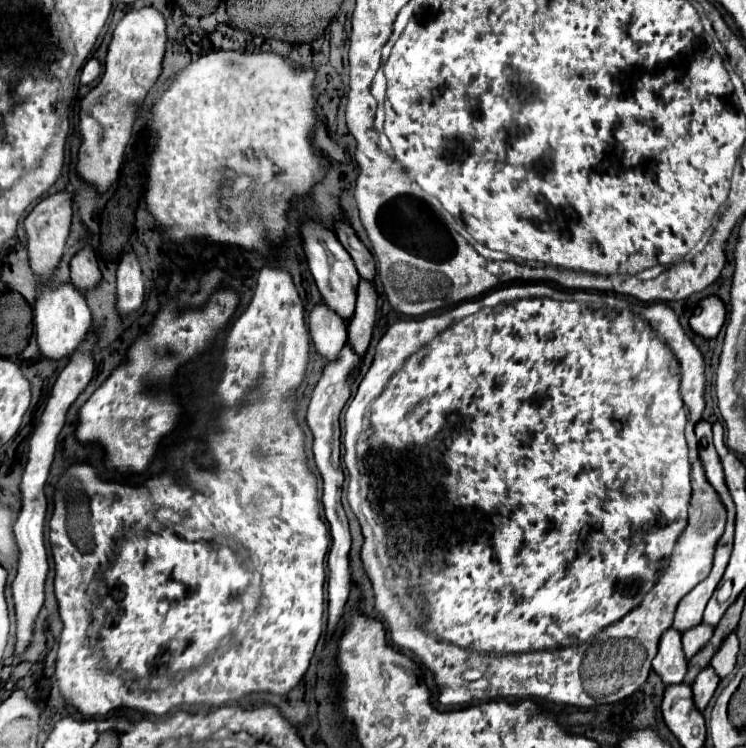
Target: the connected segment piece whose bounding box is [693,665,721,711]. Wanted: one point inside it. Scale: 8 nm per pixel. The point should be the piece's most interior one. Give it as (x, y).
(706, 683)

